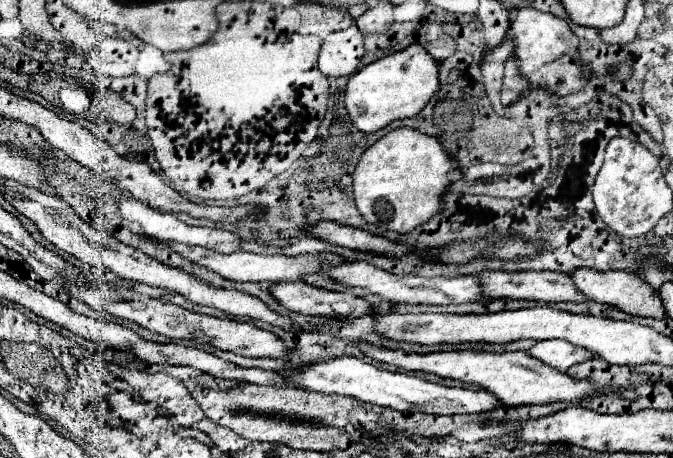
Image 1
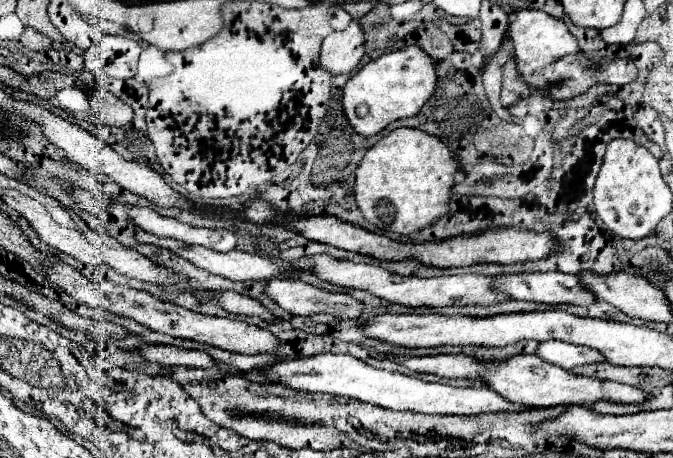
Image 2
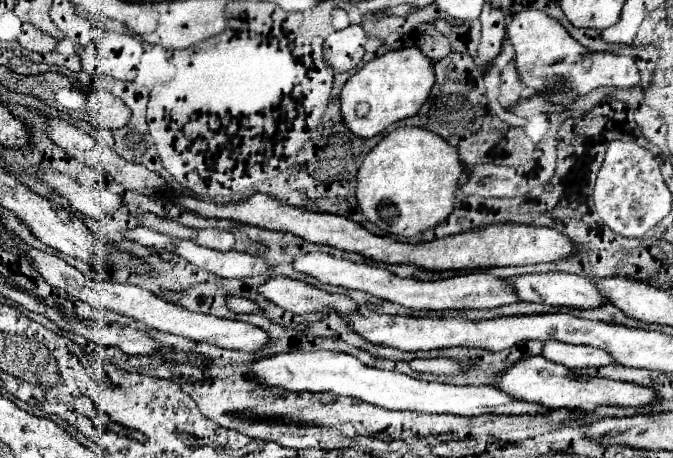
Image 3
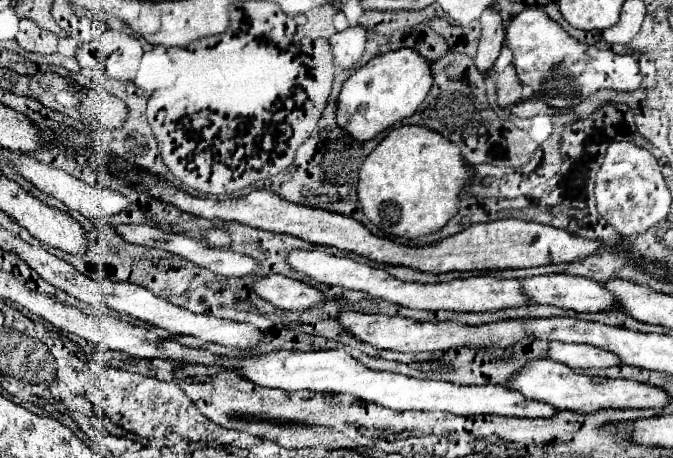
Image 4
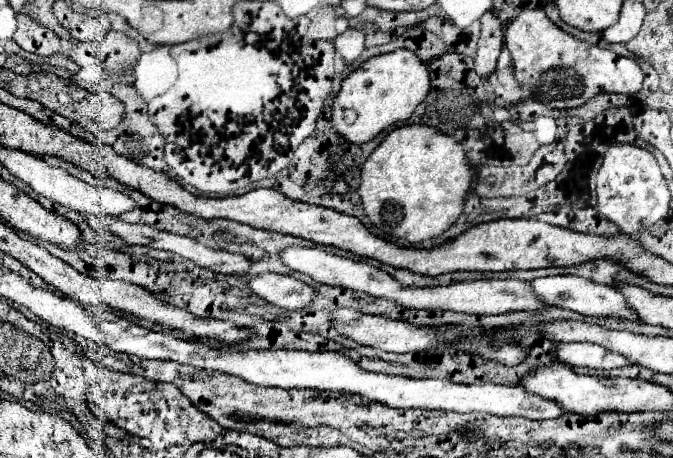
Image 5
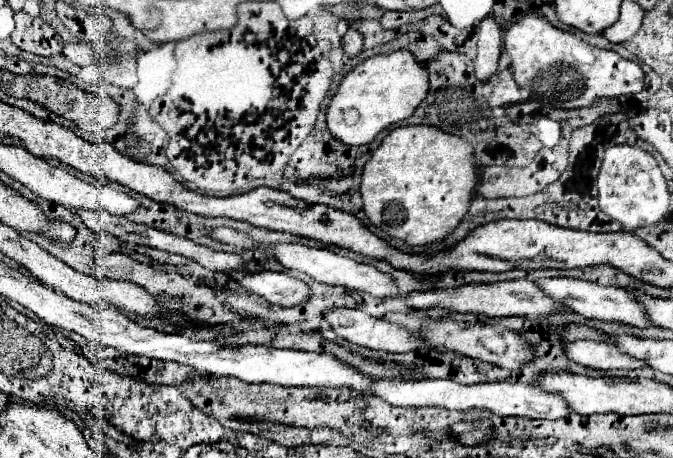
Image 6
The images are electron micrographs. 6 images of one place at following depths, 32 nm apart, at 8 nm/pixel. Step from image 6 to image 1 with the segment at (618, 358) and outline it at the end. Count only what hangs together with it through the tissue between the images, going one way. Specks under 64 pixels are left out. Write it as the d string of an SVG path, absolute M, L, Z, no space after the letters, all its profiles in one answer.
M542 340L528 350L528 356L536 356L544 360L544 364L548 364L550 368L560 368L560 372L566 372L572 364L594 356L594 352L568 344L564 340Z

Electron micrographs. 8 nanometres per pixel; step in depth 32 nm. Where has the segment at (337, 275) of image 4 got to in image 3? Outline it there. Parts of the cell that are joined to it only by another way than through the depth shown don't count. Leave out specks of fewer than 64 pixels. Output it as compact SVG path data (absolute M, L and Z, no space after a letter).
M314 252L314 254L300 254L294 258L294 268L298 272L310 274L314 278L318 278L324 284L336 284L336 286L344 286L344 288L352 288L352 290L364 290L376 298L406 306L406 308L414 308L414 310L442 310L442 308L496 308L502 304L512 304L518 302L516 294L512 292L512 288L490 276L490 274L482 274L482 272L470 272L464 276L452 276L452 278L442 278L442 280L416 280L416 278L400 278L394 276L392 272L388 272L386 268L380 266L370 266L370 264L356 264L350 260L342 260L342 258L334 258L330 254L324 252Z

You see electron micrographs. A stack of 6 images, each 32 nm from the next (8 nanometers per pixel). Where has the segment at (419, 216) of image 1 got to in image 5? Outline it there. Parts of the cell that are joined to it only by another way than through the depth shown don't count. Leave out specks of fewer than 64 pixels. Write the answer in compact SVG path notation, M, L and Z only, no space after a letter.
M400 126L388 132L388 136L380 142L380 146L368 156L360 170L360 200L364 206L364 214L370 218L374 226L378 226L384 234L406 238L408 242L416 244L420 240L440 236L448 226L456 222L462 214L462 202L466 192L472 188L474 170L464 156L462 146L442 132L430 126Z

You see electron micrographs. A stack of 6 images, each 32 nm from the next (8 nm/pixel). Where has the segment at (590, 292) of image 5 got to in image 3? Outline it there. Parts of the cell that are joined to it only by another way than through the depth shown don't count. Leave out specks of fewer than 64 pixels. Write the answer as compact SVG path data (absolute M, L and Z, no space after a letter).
M548 272L504 278L520 300L568 308L596 308L604 302L596 286L578 274Z

